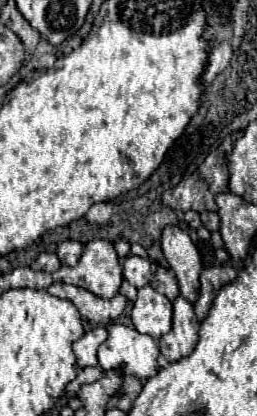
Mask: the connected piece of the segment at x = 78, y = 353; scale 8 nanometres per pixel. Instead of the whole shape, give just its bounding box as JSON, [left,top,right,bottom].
[73,327,107,367]

